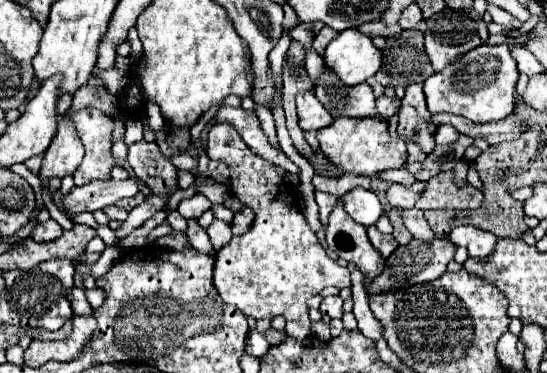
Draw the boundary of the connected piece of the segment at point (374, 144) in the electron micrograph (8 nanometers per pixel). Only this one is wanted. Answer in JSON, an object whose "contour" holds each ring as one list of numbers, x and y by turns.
{"contour":[[337,117,327,129,317,131,317,139,325,159,337,165,343,173,373,177,387,169,401,169,407,161,405,143,395,141,387,131,387,123,379,119]]}

